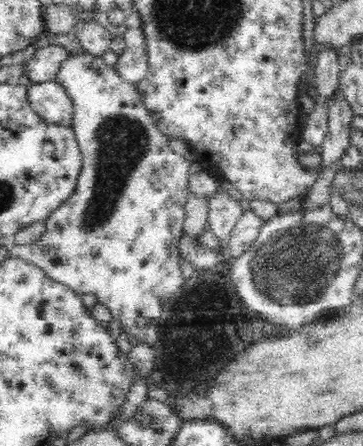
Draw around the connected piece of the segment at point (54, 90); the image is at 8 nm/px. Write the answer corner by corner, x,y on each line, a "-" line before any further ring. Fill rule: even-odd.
55,80
31,84
27,91
27,102
43,121
69,126
73,119
73,104
63,86

